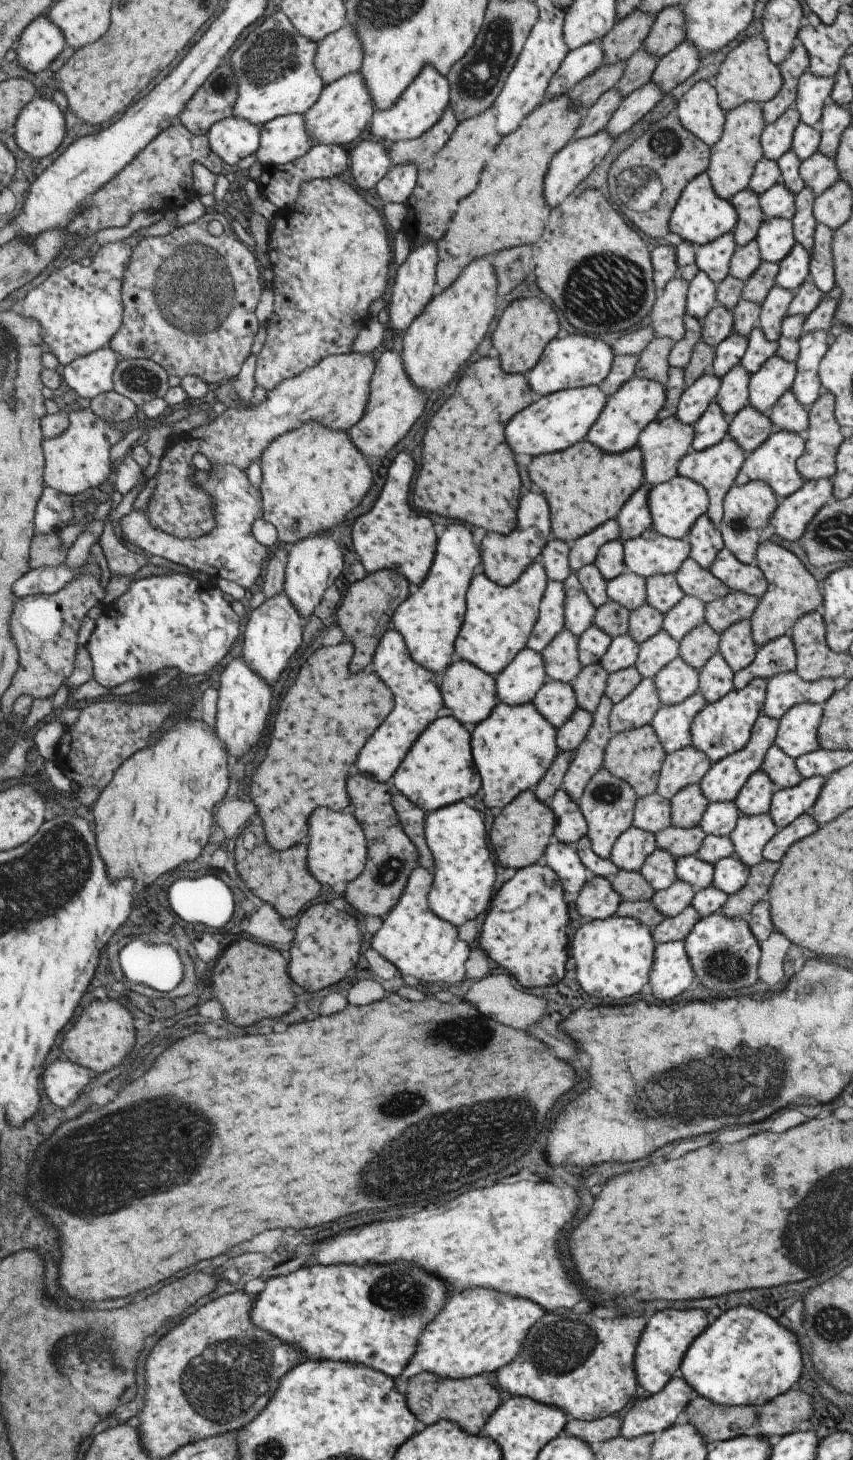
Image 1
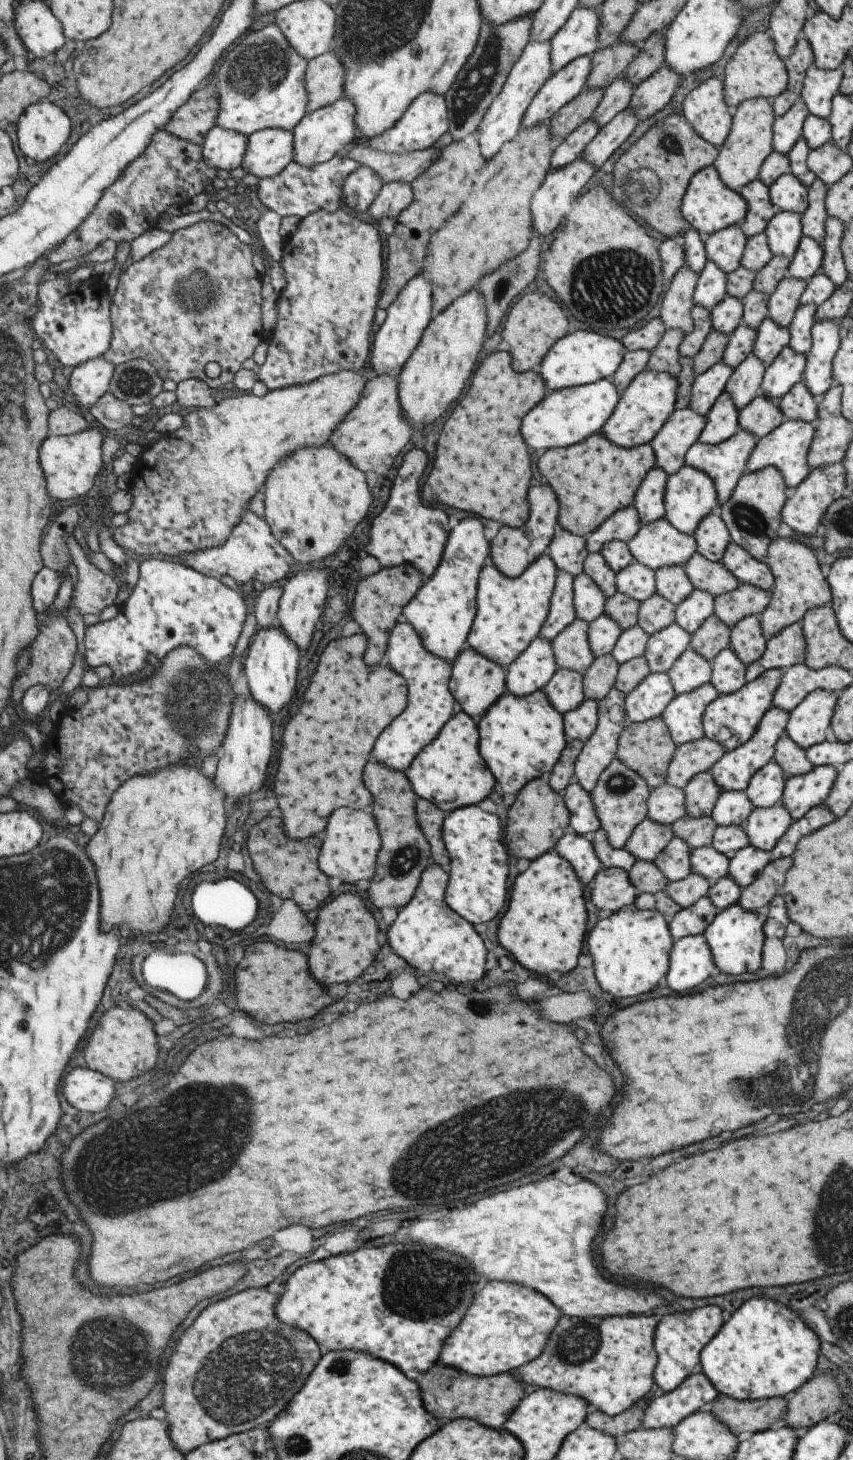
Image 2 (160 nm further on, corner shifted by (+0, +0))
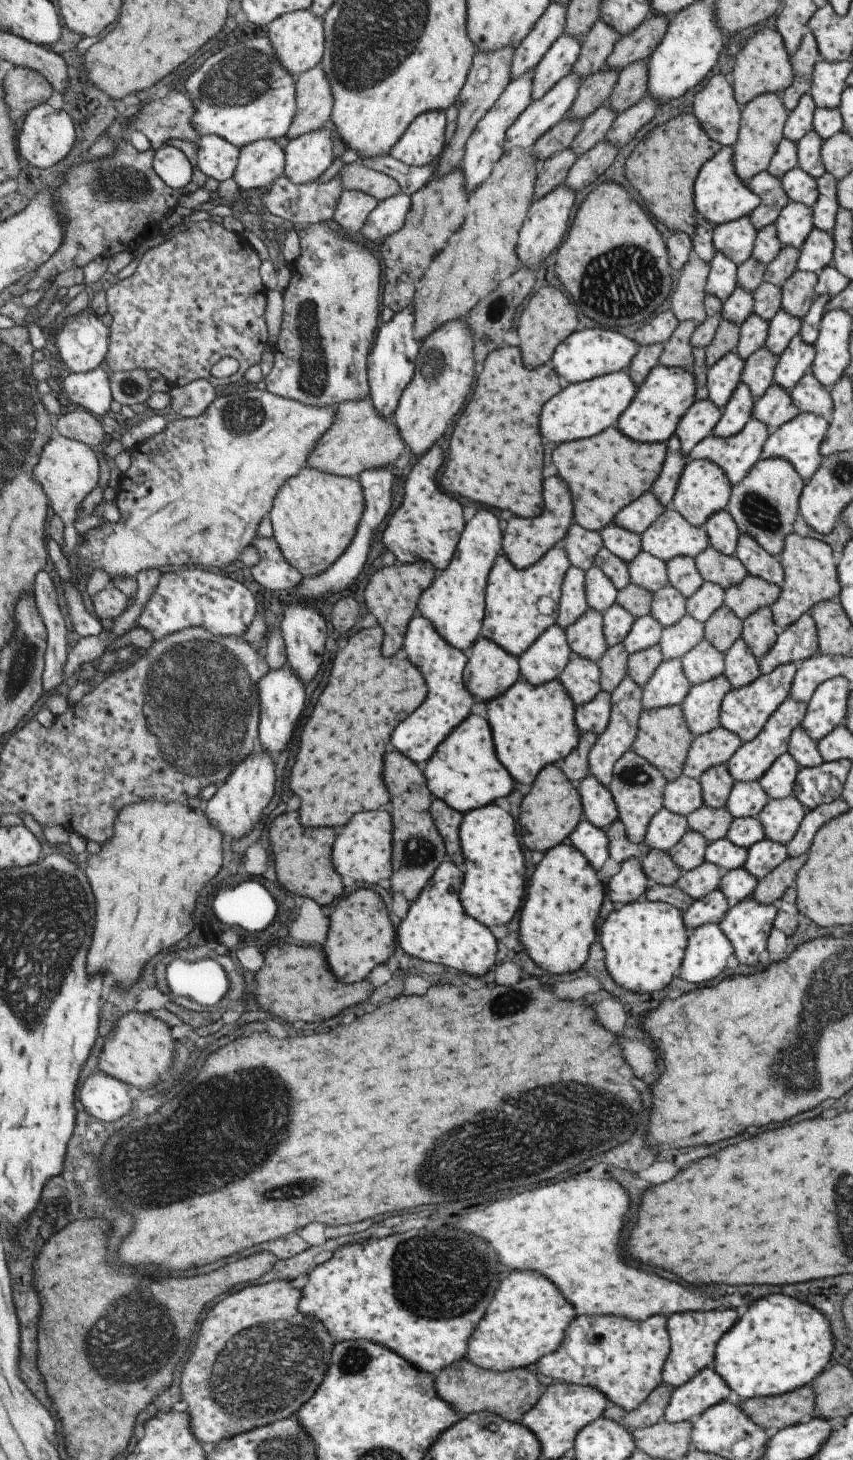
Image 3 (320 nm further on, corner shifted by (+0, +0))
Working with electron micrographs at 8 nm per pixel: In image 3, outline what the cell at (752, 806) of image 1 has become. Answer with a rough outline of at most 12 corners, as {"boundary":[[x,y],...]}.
{"boundary":[[778,756],[757,780],[769,799],[792,794],[800,766]]}

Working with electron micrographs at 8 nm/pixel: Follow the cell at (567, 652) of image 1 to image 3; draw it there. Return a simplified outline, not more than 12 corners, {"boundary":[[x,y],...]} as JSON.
{"boundary":[[587,610],[564,628],[572,655],[597,662],[606,651],[602,613]]}

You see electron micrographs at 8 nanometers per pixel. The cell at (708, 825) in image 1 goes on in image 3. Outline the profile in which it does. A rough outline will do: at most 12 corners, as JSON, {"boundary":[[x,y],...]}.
{"boundary":[[735,781],[723,807],[755,817],[768,800],[757,781]]}

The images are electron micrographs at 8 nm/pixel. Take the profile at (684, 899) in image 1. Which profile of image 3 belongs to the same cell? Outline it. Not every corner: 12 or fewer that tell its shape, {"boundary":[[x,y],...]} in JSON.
{"boundary":[[705,861],[675,885],[693,900],[718,888],[720,866]]}

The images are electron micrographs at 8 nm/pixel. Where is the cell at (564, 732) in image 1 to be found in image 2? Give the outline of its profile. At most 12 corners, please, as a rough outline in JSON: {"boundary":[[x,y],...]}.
{"boundary":[[585,699],[562,715],[567,741],[593,734],[597,705]]}

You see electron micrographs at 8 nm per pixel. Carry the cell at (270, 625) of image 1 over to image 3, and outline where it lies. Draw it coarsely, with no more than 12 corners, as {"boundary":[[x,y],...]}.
{"boundary":[[290,666],[259,683],[260,740],[269,754],[293,742],[307,706]]}

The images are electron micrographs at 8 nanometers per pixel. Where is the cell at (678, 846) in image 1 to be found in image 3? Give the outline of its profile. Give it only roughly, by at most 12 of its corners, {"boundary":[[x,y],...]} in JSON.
{"boundary":[[703,804],[686,816],[689,830],[709,843],[725,837],[733,819],[725,807]]}

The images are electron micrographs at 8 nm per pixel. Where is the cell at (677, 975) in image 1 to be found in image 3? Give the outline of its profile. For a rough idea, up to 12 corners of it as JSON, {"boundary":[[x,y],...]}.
{"boundary":[[718,923],[689,931],[677,975],[719,976],[732,946]]}

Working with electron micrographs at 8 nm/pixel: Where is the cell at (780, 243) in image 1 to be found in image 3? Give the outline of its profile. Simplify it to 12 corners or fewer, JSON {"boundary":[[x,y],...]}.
{"boundary":[[788,201],[773,224],[782,246],[799,249],[814,227],[812,208]]}

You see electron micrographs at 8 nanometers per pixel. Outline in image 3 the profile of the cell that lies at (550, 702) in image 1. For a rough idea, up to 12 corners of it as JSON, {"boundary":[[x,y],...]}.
{"boundary":[[573,654],[559,673],[574,706],[600,691],[596,662]]}

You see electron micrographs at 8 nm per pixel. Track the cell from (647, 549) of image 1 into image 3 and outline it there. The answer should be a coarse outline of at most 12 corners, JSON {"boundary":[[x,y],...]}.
{"boundary":[[667,508],[642,532],[641,550],[667,562],[709,546],[705,529]]}

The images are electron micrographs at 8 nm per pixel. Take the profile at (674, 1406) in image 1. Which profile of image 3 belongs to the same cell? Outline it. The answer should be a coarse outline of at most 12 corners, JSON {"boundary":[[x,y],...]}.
{"boundary":[[705,1367],[673,1388],[661,1420],[692,1421],[729,1390]]}

